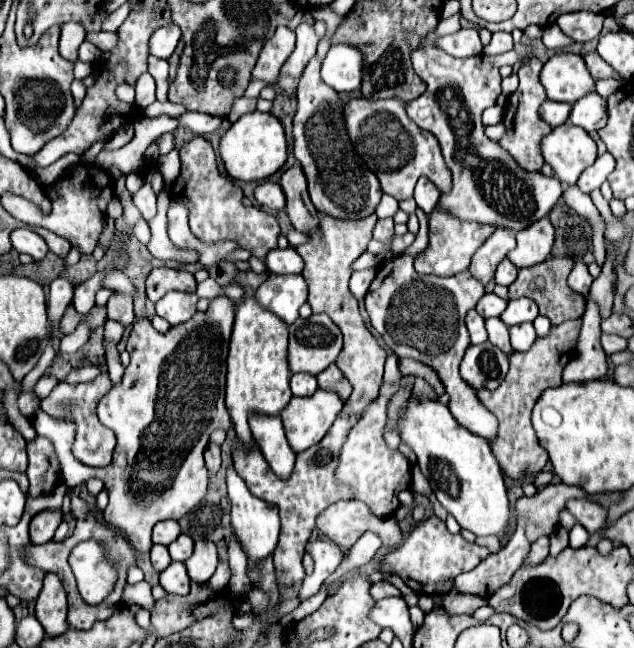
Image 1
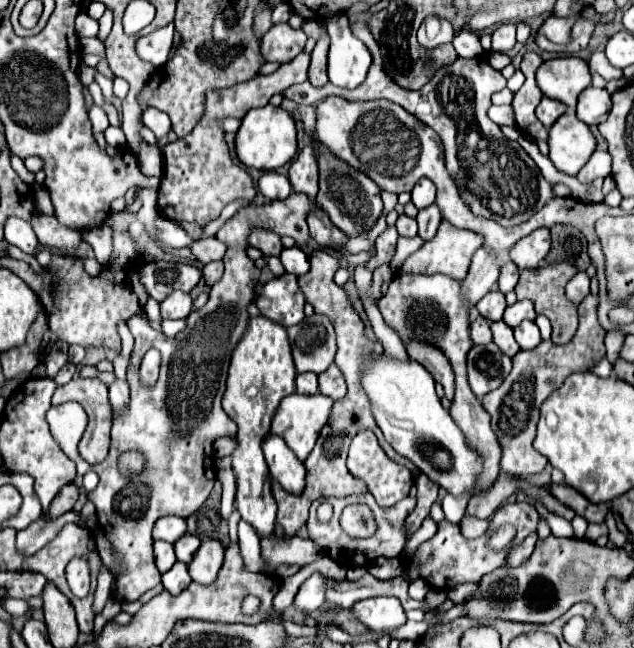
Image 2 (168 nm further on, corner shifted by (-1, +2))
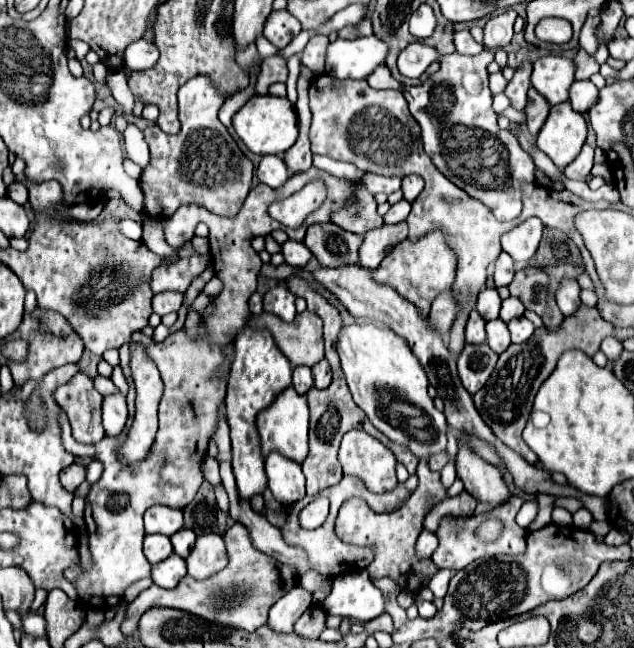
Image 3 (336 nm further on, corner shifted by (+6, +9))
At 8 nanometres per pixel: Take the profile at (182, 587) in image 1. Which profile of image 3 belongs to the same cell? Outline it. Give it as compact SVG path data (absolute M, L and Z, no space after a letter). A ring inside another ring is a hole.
M171 553L165 561L153 565L151 569L151 579L155 585L163 587L163 589L173 589L177 587L177 583L187 575L187 567L185 567L185 559L179 557L177 553Z

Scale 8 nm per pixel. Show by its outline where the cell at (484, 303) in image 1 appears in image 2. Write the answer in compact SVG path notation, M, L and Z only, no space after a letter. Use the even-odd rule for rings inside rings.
M490 292L486 294L478 304L476 304L478 312L488 318L490 322L496 322L496 320L502 320L502 314L506 310L506 300L504 300L504 294L502 292Z

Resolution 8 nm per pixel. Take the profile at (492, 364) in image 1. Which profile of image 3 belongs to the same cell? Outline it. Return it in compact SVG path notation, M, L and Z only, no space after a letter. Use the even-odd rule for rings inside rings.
M487 343L479 345L465 345L457 359L457 369L459 369L459 379L463 387L475 395L489 379L489 375L495 369L497 363L497 353L491 351Z

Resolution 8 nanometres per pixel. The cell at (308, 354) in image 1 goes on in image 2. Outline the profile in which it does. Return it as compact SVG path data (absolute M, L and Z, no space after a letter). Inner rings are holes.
M314 314L288 328L292 358L298 372L324 372L336 356L336 332L326 316Z

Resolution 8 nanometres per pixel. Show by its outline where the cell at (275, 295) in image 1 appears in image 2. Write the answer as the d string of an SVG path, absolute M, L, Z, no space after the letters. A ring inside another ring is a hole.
M282 274L270 280L256 298L256 306L260 308L262 316L286 328L302 322L304 304L306 300L298 290L294 274Z

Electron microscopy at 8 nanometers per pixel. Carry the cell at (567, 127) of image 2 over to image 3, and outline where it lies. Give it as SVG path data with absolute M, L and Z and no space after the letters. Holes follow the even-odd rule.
M571 103L551 107L551 113L537 135L537 147L557 165L567 167L581 151L587 139L587 123L575 113Z

